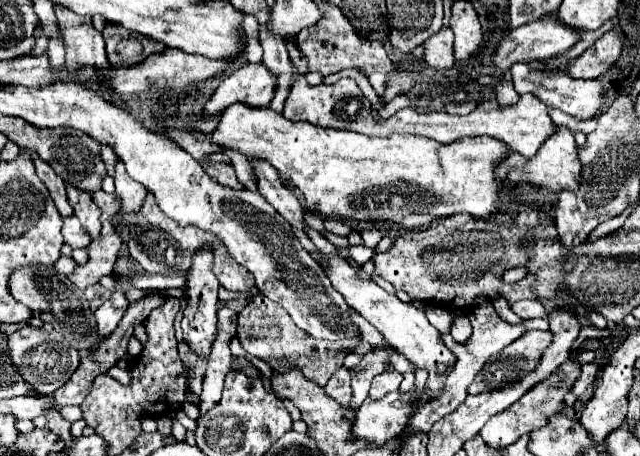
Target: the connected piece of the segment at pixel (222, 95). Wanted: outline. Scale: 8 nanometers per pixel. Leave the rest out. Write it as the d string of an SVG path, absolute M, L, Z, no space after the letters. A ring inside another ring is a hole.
M245 65L241 69L237 69L233 75L225 77L217 91L209 97L209 101L203 105L203 109L195 115L195 119L191 121L191 131L193 133L203 133L203 135L211 135L217 129L219 123L219 115L233 103L243 103L247 107L267 107L271 97L275 93L275 77L271 77L271 73L267 73L267 69L263 69L263 65Z

